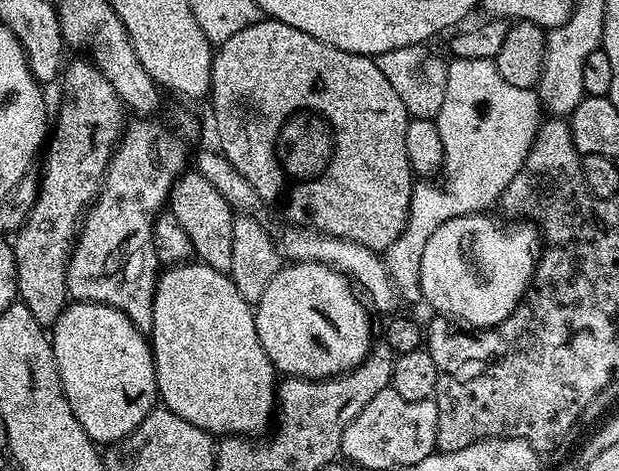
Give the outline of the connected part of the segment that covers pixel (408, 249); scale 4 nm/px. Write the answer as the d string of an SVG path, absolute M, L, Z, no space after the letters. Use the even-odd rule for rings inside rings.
M455 58L447 61L446 92L442 101L442 108L438 112L435 122L438 134L442 134L444 147L444 192L440 188L431 188L431 183L416 182L412 186L412 197L408 210L408 221L398 234L398 238L390 245L388 251L383 253L384 265L388 268L388 277L396 288L397 297L408 304L420 304L422 300L422 286L420 285L420 263L422 250L426 250L426 242L442 222L450 222L450 218L470 216L473 212L484 212L491 204L499 201L501 193L510 184L510 178L522 170L522 162L526 162L526 154L530 154L530 146L536 137L536 131L542 123L542 105L540 97L530 88L510 86L502 74L498 74L495 60L482 58Z

